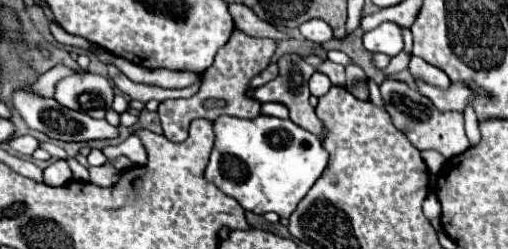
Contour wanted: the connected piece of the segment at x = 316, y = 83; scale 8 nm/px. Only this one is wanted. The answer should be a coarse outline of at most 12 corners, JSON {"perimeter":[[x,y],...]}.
{"perimeter":[[328,75],[310,77],[310,93],[322,97],[330,87]]}

